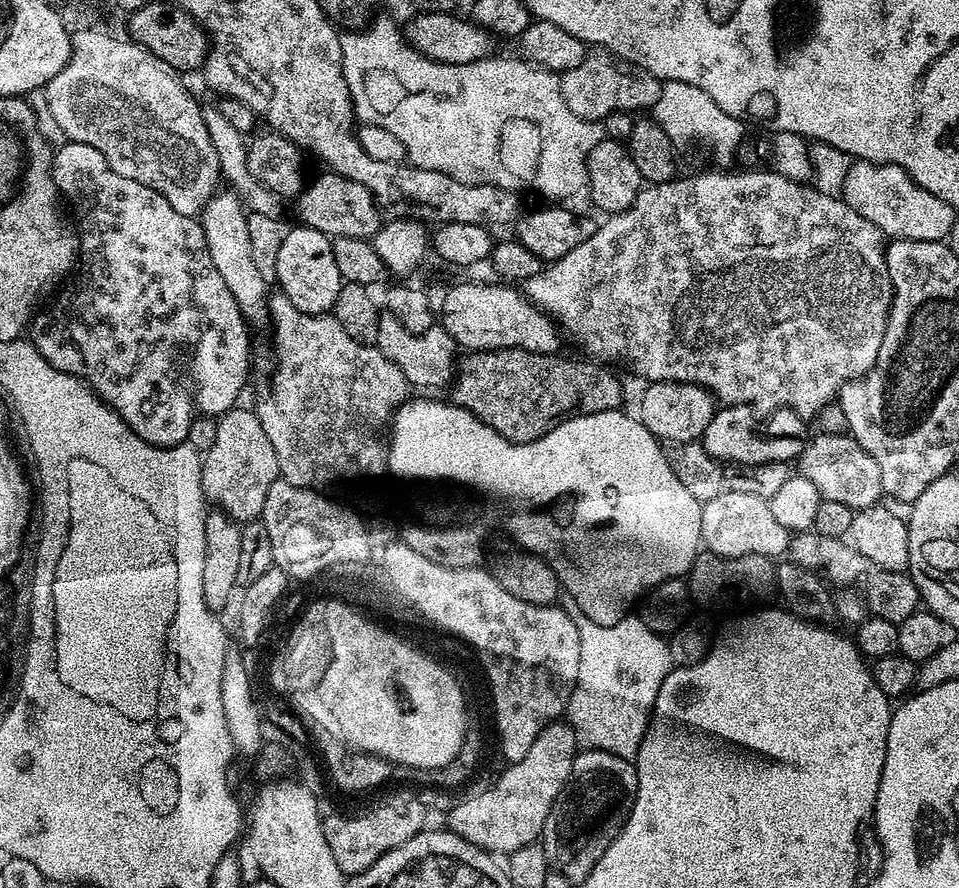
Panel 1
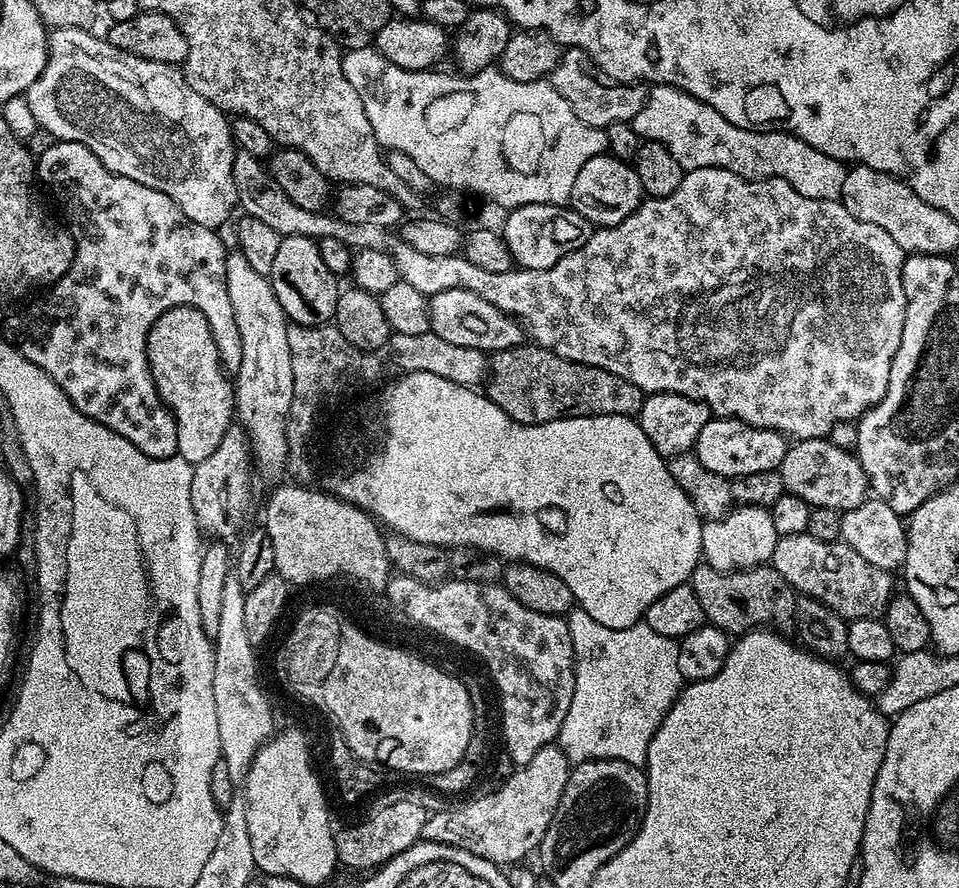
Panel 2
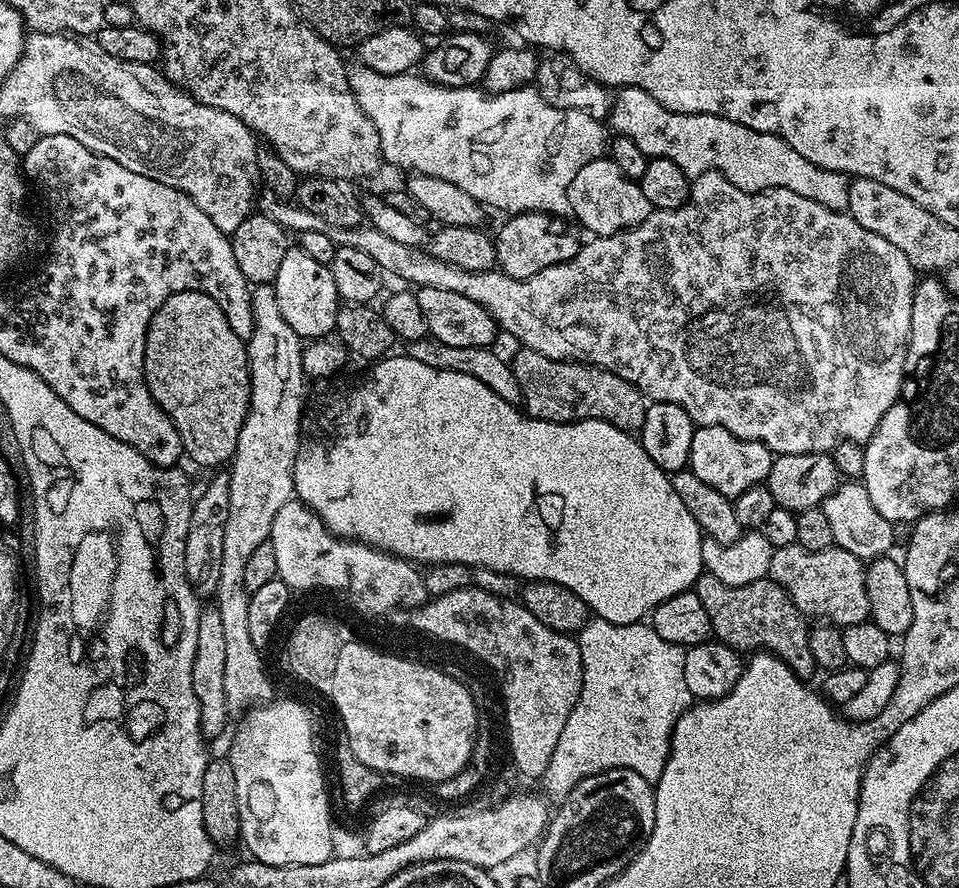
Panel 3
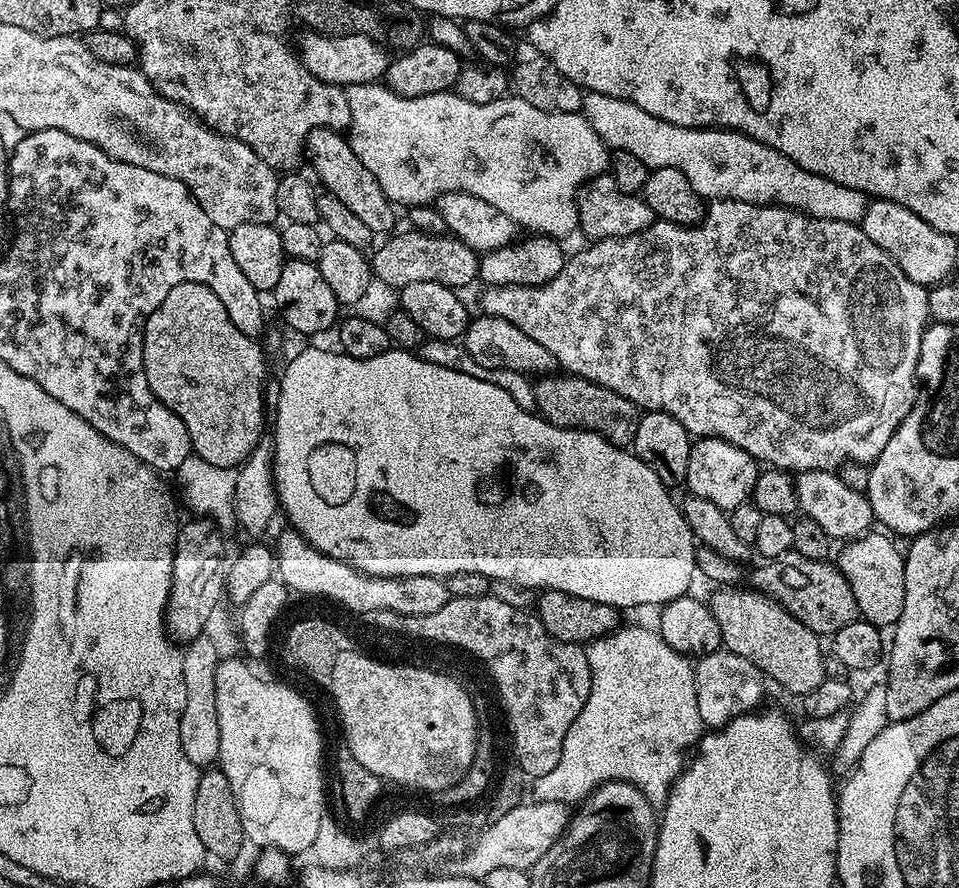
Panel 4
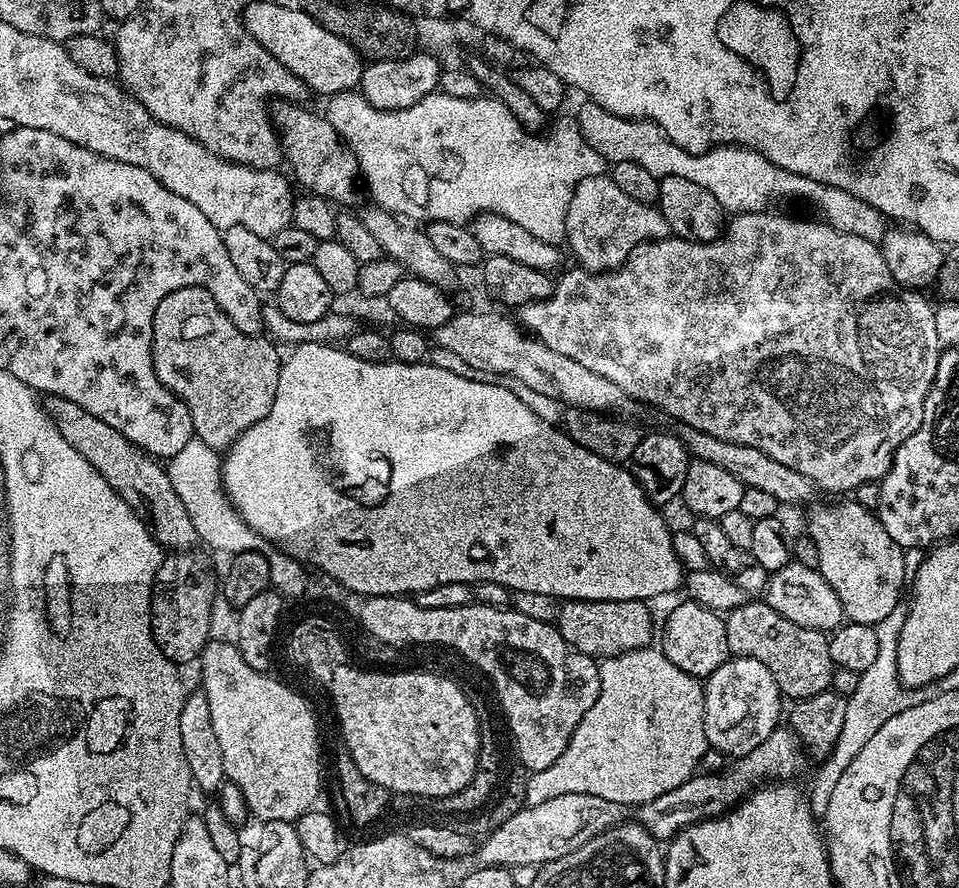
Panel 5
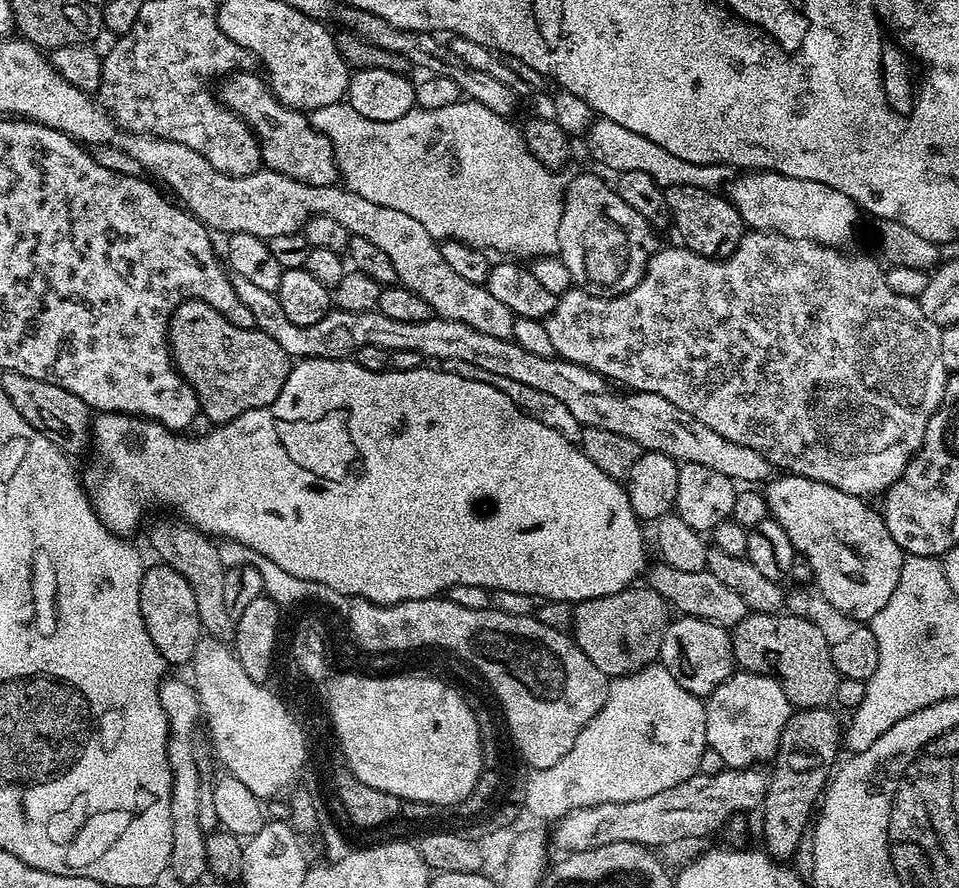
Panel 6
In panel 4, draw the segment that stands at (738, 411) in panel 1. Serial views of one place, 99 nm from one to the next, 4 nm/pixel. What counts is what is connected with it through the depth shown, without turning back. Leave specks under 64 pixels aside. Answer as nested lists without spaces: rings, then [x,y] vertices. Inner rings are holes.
[[[713,436],[697,439],[690,450],[690,462],[686,466],[684,484],[687,491],[698,498],[714,502],[714,506],[731,510],[734,506],[749,503],[754,482],[760,476],[761,465],[746,450]]]

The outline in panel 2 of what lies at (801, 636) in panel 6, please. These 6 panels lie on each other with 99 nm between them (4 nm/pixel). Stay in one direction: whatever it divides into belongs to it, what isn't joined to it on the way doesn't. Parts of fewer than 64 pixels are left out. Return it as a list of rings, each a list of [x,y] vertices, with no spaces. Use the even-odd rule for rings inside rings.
[[[699,563],[692,571],[690,583],[707,623],[729,634],[743,634],[753,630],[785,630],[796,623],[797,592],[790,582],[771,566],[744,568],[741,572],[714,570],[714,566]]]

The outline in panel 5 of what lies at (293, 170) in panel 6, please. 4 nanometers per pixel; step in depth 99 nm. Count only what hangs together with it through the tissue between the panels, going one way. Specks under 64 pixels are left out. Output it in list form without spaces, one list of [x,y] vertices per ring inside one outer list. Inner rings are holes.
[[[276,102],[271,105],[273,125],[280,134],[286,164],[296,171],[295,183],[301,184],[305,193],[321,196],[336,206],[348,206],[356,196],[356,184],[361,183],[360,167],[344,142],[344,137],[330,126],[327,115],[300,108],[296,102]]]

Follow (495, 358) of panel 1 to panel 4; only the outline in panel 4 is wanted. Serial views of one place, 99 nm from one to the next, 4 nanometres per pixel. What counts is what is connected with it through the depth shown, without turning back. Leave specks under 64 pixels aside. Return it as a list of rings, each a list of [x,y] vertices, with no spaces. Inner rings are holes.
[[[549,374],[537,379],[534,387],[536,412],[542,414],[548,423],[559,428],[579,428],[581,432],[597,432],[619,448],[628,448],[634,442],[642,412],[634,402],[630,402],[630,398],[622,398],[622,394],[606,386],[571,374]]]

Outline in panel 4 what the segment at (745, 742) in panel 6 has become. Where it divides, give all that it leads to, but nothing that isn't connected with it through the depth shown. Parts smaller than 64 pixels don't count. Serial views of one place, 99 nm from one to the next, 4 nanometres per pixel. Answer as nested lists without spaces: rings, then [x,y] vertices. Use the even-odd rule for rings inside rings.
[[[721,650],[699,657],[694,667],[698,714],[702,714],[705,729],[723,728],[734,718],[745,716],[746,713],[757,711],[761,707],[760,699],[764,696],[766,677],[753,664],[746,662],[746,658],[738,658],[738,654]]]

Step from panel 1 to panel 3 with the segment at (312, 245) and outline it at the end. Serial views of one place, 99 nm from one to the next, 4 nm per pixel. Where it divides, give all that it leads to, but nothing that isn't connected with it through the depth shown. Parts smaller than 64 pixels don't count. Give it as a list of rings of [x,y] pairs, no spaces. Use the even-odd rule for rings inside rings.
[[[289,246],[282,258],[274,287],[278,294],[278,306],[282,309],[282,318],[290,322],[290,330],[308,342],[328,338],[335,333],[342,301],[338,286],[334,286],[334,274],[329,265],[310,258],[310,254],[298,246]]]

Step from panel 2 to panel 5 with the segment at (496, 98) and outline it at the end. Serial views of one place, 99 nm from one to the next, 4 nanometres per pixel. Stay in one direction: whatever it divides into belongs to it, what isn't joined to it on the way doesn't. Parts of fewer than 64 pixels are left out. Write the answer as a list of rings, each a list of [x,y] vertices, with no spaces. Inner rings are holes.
[[[359,91],[339,92],[333,96],[327,97],[326,115],[330,126],[338,130],[338,134],[344,137],[345,144],[354,154],[354,158],[360,167],[363,187],[368,187],[368,192],[372,195],[371,203],[377,208],[384,208],[387,212],[395,212],[401,218],[407,218],[412,222],[427,222],[430,220],[441,220],[442,222],[454,222],[455,224],[468,224],[473,218],[479,216],[481,212],[493,212],[508,218],[510,222],[516,222],[525,230],[530,230],[535,237],[542,239],[544,242],[559,245],[566,237],[566,214],[570,206],[570,198],[582,182],[582,178],[587,176],[602,176],[606,172],[606,161],[598,150],[586,142],[582,134],[579,123],[575,119],[560,120],[545,136],[535,136],[532,132],[524,129],[524,124],[503,104],[500,100],[484,100],[477,98],[467,100],[466,98],[450,98],[443,94],[433,94],[422,98],[414,106],[406,106],[406,110],[378,110],[366,102],[366,98],[360,95]]]

